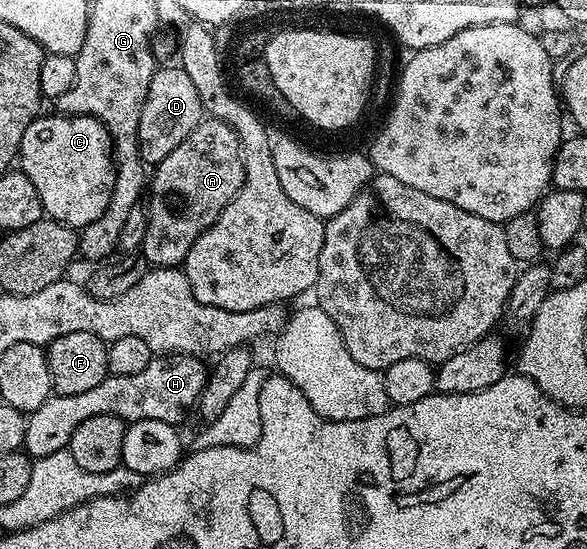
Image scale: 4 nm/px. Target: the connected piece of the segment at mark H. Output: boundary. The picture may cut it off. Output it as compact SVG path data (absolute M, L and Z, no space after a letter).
M166 353L154 356L147 368L139 375L105 377L99 387L90 387L80 395L54 395L46 399L43 407L25 418L24 452L30 457L55 455L55 451L69 448L71 435L83 419L91 415L115 415L126 423L143 419L159 419L168 425L180 426L181 420L196 406L199 395L205 387L207 369L202 358L191 357L188 353Z

